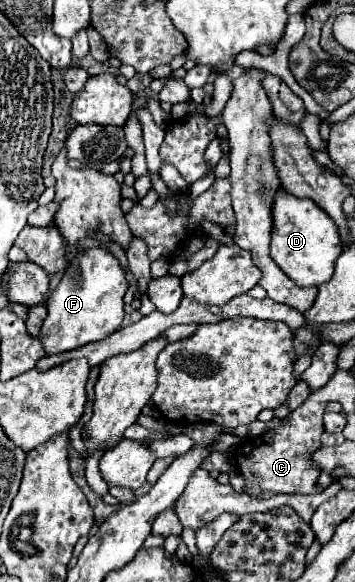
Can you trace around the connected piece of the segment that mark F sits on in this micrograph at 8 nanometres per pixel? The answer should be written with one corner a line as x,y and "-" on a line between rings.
92,247
90,251
84,251
78,259
74,259
74,263
68,263
58,289
46,303
48,315
40,329
44,351
48,355
58,355
112,335
124,319
126,289
128,281
118,259
102,247

